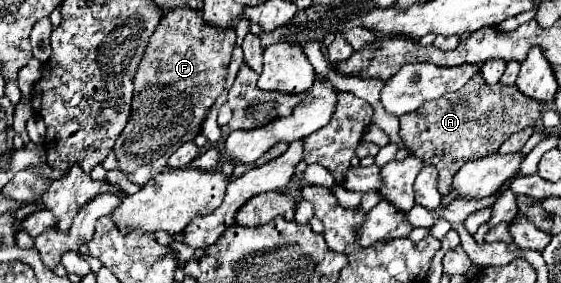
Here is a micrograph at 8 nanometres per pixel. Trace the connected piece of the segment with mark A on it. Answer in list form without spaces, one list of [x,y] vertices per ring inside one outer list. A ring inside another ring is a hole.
[[[474,74],[458,92],[446,94],[436,102],[426,102],[420,106],[420,110],[412,114],[404,114],[400,118],[400,136],[404,144],[414,152],[414,156],[422,158],[424,166],[434,166],[438,170],[438,192],[446,196],[452,190],[452,178],[454,174],[470,160],[484,158],[490,154],[496,154],[498,148],[514,134],[520,132],[524,126],[536,124],[540,118],[540,104],[524,94],[516,86],[504,86],[504,84],[486,84],[482,74]]]

